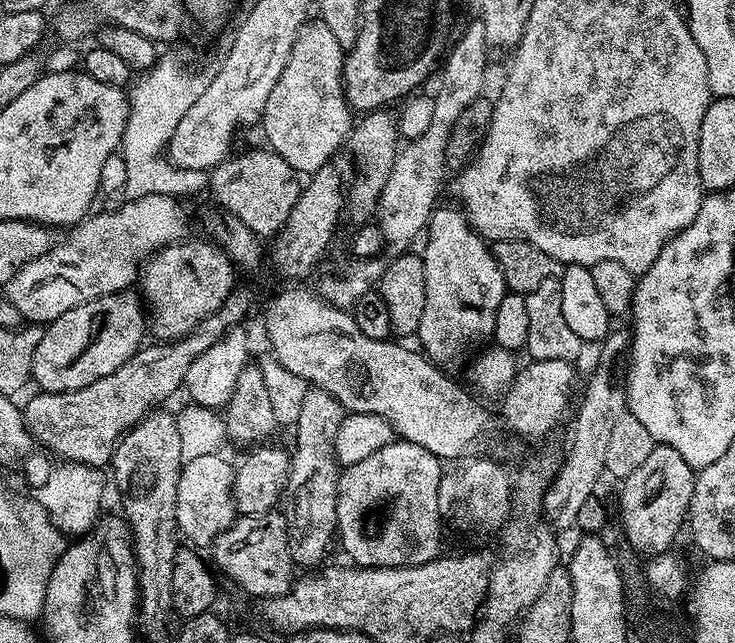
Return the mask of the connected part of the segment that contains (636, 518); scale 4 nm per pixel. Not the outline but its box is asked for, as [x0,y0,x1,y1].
[620,444,694,558]

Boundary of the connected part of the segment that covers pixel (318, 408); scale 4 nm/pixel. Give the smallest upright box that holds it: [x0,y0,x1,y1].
[280,386,344,566]

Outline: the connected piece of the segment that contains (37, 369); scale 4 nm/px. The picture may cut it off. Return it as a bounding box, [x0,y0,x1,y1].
[31,294,146,392]

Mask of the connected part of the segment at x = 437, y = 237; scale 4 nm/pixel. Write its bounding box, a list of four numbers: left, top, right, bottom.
[418,206,506,366]

